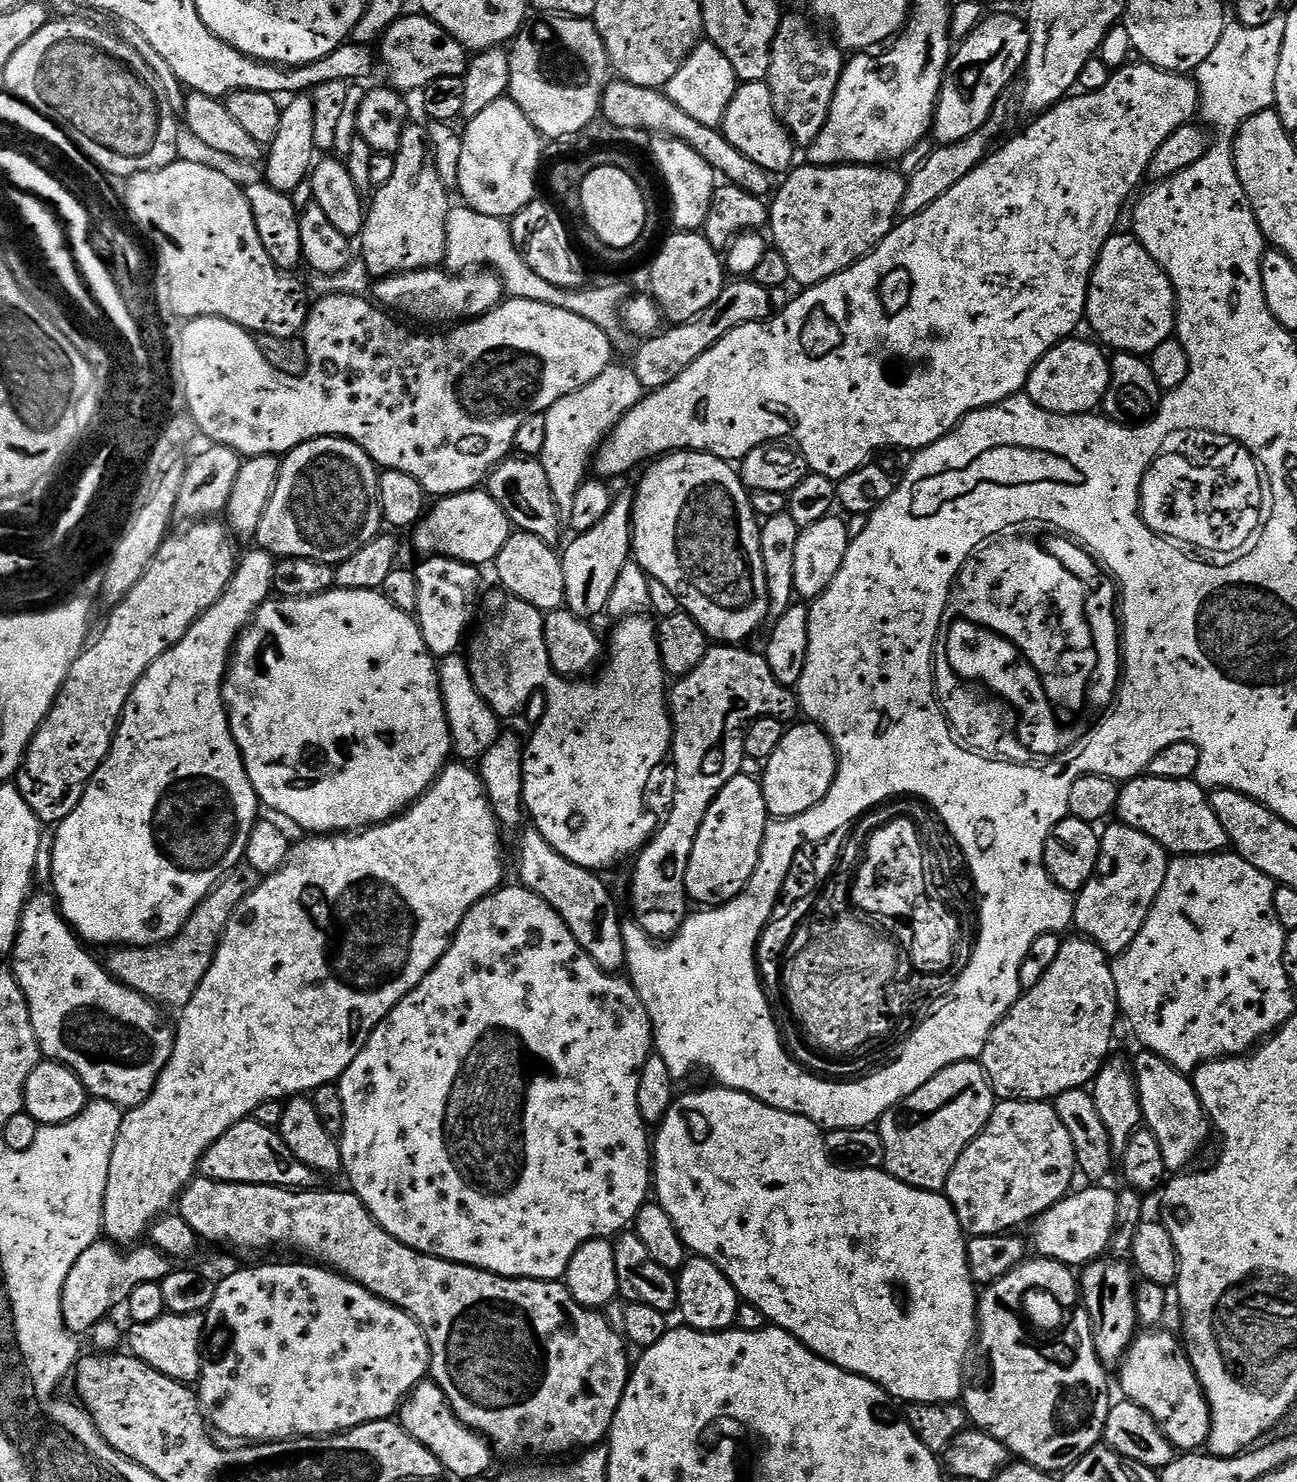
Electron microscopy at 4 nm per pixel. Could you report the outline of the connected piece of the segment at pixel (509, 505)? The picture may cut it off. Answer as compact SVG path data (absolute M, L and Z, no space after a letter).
M512 456L500 462L489 473L486 490L502 506L508 520L517 531L541 538L547 545L559 545L562 526L560 524L559 503L553 498L545 468L537 459Z

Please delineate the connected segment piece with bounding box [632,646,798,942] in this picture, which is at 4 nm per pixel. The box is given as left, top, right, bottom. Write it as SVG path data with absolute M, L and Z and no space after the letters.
M712 646L706 658L688 676L677 679L670 688L670 715L672 717L671 763L676 763L676 789L672 792L672 809L668 812L668 821L655 829L654 835L635 857L636 870L632 874L632 912L634 923L649 938L663 942L676 935L676 931L690 915L690 901L686 894L686 866L694 850L694 838L706 818L706 810L714 798L730 782L730 778L741 775L744 754L744 730L748 721L757 716L775 716L785 718L798 708L798 696L795 691L785 690L770 670L768 659L759 651L747 652L744 646Z

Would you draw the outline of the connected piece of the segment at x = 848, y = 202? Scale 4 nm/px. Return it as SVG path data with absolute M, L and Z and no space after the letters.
M846 164L843 166L799 166L793 167L791 171L783 177L784 185L775 189L774 195L770 200L770 229L772 228L772 240L776 243L776 248L780 251L780 256L784 259L784 268L800 283L804 288L812 288L815 284L821 284L826 278L838 274L842 270L849 268L851 264L856 264L868 255L877 244L881 244L889 232L892 231L898 220L900 203L906 194L908 181L905 173L895 172L892 166L869 166L867 164Z

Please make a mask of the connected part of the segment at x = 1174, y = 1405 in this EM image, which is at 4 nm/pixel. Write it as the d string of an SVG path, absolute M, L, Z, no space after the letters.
M1144 1330L1132 1337L1132 1344L1124 1351L1124 1359L1118 1365L1120 1371L1120 1388L1123 1399L1134 1402L1158 1422L1160 1429L1166 1434L1166 1438L1172 1443L1173 1449L1181 1453L1195 1453L1203 1449L1208 1442L1210 1426L1212 1425L1212 1411L1208 1405L1208 1399L1204 1397L1202 1386L1192 1369L1192 1363L1188 1361L1188 1353L1185 1345L1179 1339L1176 1340L1165 1330Z

